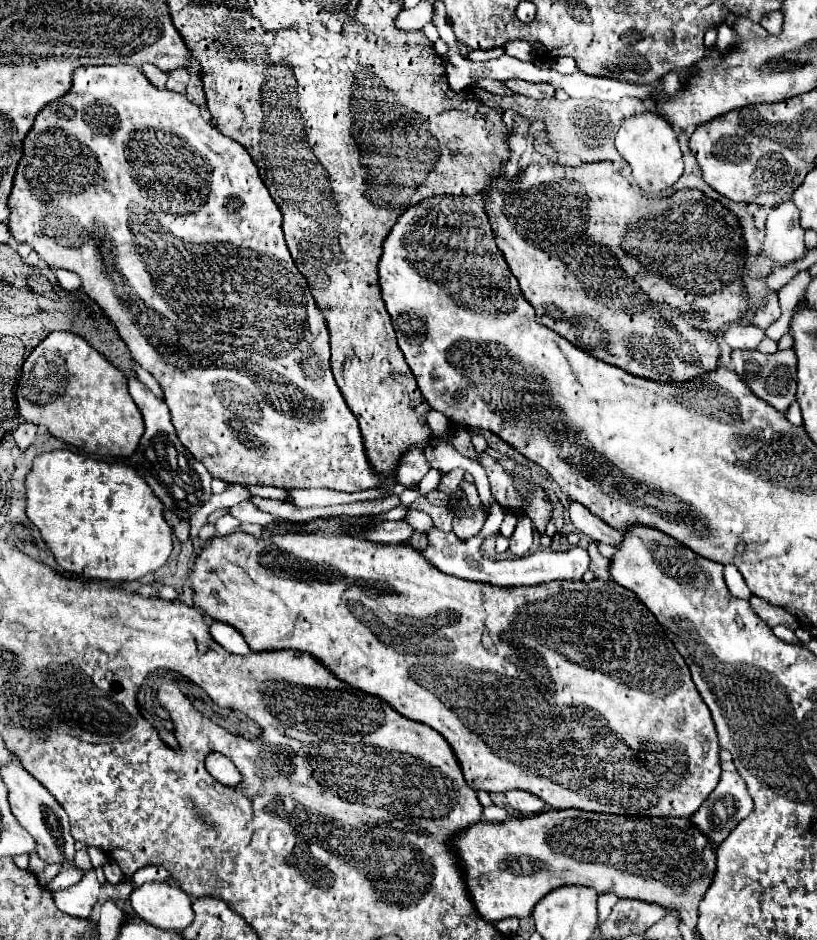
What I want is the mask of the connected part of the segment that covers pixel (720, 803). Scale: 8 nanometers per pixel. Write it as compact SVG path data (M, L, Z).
M723 771L717 787L705 799L705 803L691 815L691 823L709 835L709 843L719 843L743 821L753 809L753 799L739 773Z

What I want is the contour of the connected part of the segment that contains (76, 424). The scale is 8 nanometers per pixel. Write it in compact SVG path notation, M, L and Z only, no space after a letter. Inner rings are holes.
M55 331L47 335L25 359L21 367L23 375L17 383L17 407L25 421L43 425L49 433L77 449L107 457L129 457L143 435L143 417L133 403L123 373L113 367L99 351L95 351L85 339L69 331Z

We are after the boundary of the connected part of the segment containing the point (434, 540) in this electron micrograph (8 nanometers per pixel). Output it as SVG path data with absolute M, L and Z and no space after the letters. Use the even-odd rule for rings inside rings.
M491 499L489 505L489 515L483 525L483 529L471 537L471 539L459 539L453 531L443 533L439 529L429 531L429 545L421 551L429 563L433 563L439 571L467 579L467 581L479 581L479 583L489 583L497 587L519 587L519 585L539 585L555 579L567 579L567 581L579 581L583 573L589 569L589 555L587 549L583 547L573 547L569 551L553 551L553 553L529 553L523 559L505 559L505 561L491 561L485 559L480 553L480 546L487 535L495 535L501 527L503 517L507 515L505 507L501 507L495 499Z

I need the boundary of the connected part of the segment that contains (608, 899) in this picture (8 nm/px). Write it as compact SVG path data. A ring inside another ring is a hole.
M601 893L599 895L599 923L603 923L605 921L605 917L609 915L609 911L611 911L611 907L617 903L617 895L613 895L613 893Z

